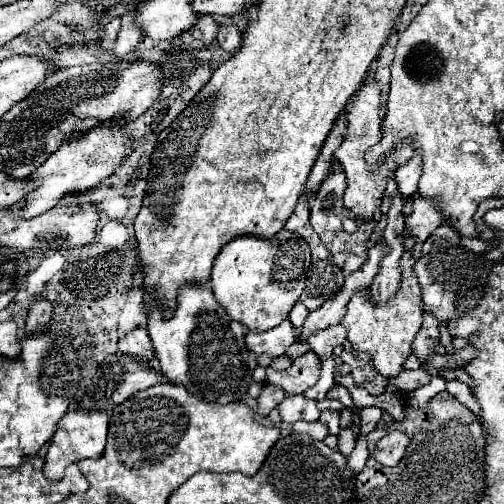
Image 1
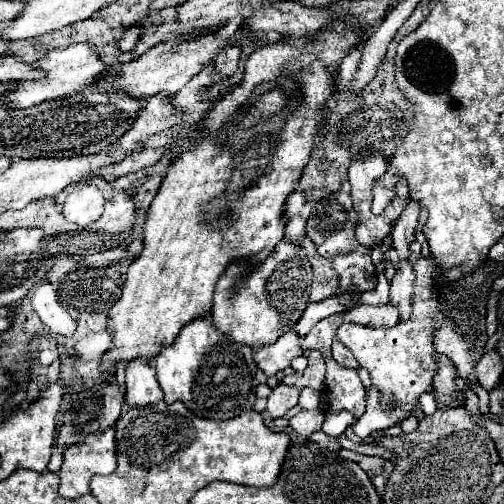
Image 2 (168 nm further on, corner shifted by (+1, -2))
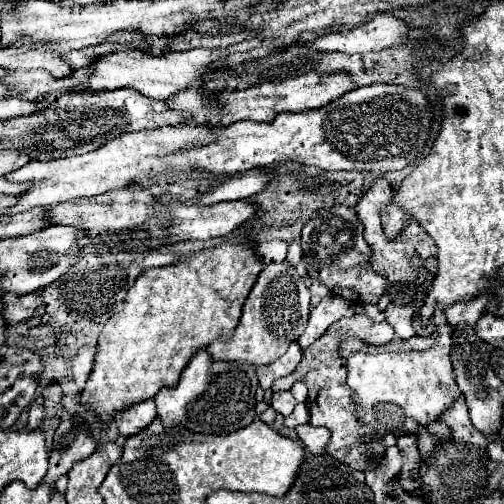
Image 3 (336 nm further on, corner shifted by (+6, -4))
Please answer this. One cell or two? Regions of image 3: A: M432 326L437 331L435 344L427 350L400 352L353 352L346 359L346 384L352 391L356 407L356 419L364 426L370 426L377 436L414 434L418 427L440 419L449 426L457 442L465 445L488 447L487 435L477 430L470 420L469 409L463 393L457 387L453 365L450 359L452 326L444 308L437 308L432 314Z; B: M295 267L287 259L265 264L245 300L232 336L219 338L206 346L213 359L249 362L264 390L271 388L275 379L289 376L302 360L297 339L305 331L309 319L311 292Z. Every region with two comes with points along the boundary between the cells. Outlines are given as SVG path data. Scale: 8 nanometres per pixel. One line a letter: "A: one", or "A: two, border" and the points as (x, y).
A: two, border (461, 393), (439, 415), (440, 418)
B: two, border (296, 341), (292, 341), (277, 359), (254, 368)

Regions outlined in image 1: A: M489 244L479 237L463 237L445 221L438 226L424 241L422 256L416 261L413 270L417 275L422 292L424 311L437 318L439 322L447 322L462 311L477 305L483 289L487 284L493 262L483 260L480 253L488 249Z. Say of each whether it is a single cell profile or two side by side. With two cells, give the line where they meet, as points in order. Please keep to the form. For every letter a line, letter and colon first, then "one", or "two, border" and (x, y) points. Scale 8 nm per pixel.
A: two, border (460, 236), (459, 242), (463, 246), (479, 254)

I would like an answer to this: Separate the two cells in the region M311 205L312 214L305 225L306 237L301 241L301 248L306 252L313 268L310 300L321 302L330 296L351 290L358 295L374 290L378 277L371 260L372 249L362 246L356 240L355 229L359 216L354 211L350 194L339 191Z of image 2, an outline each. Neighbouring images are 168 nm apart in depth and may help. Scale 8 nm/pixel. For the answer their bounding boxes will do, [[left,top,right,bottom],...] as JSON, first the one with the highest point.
[[305,191,378,295],[301,237,338,302]]

